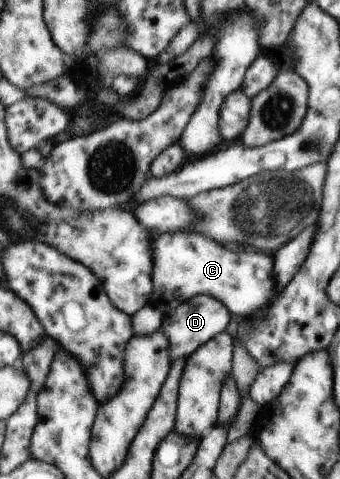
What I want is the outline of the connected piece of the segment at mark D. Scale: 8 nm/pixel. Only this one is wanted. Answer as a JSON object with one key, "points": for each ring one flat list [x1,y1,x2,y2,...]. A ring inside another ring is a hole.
{"points":[[198,296,198,298,190,298,188,302,180,304,174,310,174,318,170,316,166,324,161,327,161,330,167,335,167,342,169,343,169,354,171,362,178,359,189,357,200,345,207,343,212,336,220,334,222,330,226,330,228,322,230,322,230,312,226,310,226,306,210,296]]}

